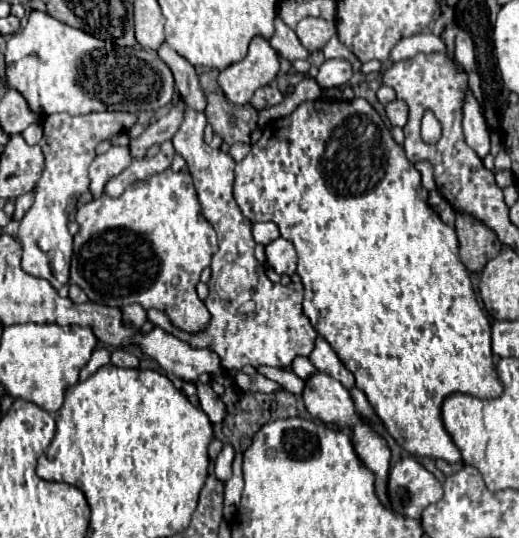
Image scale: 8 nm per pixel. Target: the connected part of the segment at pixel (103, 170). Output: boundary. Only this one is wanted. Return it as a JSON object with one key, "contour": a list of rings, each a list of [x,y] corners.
{"contour":[[[114,145],[110,151],[96,155],[96,159],[90,163],[90,169],[88,169],[90,191],[92,191],[94,199],[104,193],[104,185],[108,183],[108,179],[122,173],[130,163],[132,163],[132,157],[130,157],[128,147],[116,147]]]}

